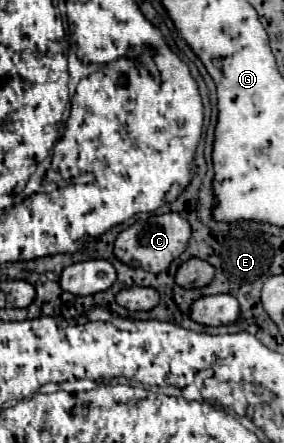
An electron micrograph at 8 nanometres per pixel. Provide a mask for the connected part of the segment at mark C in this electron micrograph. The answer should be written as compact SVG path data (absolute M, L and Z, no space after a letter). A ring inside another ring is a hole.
M161 214L137 220L133 226L119 232L115 238L113 254L127 266L135 262L135 268L143 268L147 272L161 272L169 268L169 264L187 248L191 236L191 226L179 214Z

